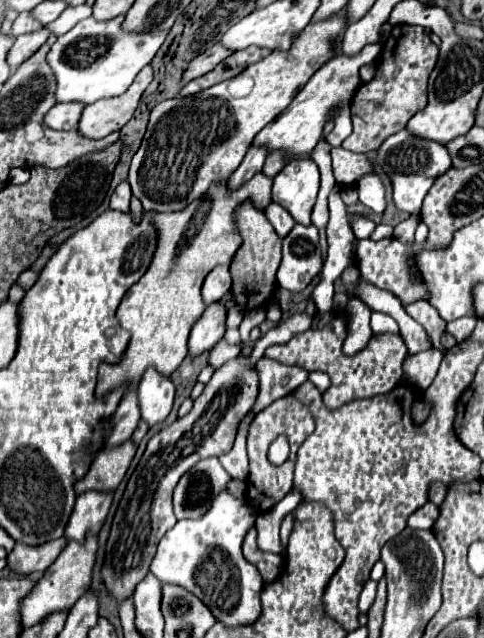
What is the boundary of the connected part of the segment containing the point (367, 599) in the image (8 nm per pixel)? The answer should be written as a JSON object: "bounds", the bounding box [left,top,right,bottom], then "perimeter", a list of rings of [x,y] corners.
{"bounds":[359,581,377,613],"perimeter":[[[367,581],[365,583],[365,587],[363,587],[363,591],[361,591],[361,595],[359,595],[359,611],[361,613],[367,613],[367,609],[371,607],[371,603],[373,603],[373,599],[375,599],[375,589],[377,589],[377,583],[375,581]]]}

